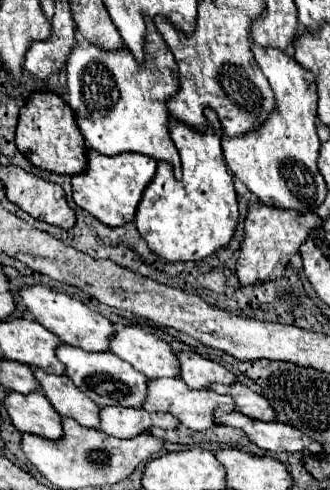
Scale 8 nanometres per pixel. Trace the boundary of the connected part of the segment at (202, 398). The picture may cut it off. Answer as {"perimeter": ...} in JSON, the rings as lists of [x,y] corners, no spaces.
{"perimeter":[[[157,378],[157,380],[149,380],[149,390],[147,390],[143,408],[147,412],[169,412],[169,414],[173,414],[179,420],[181,426],[191,428],[191,430],[207,430],[207,428],[211,428],[215,424],[213,422],[213,412],[217,408],[221,408],[225,412],[235,410],[233,398],[215,394],[211,390],[205,390],[205,388],[203,390],[191,390],[191,388],[187,388],[187,384],[181,378]]]}

